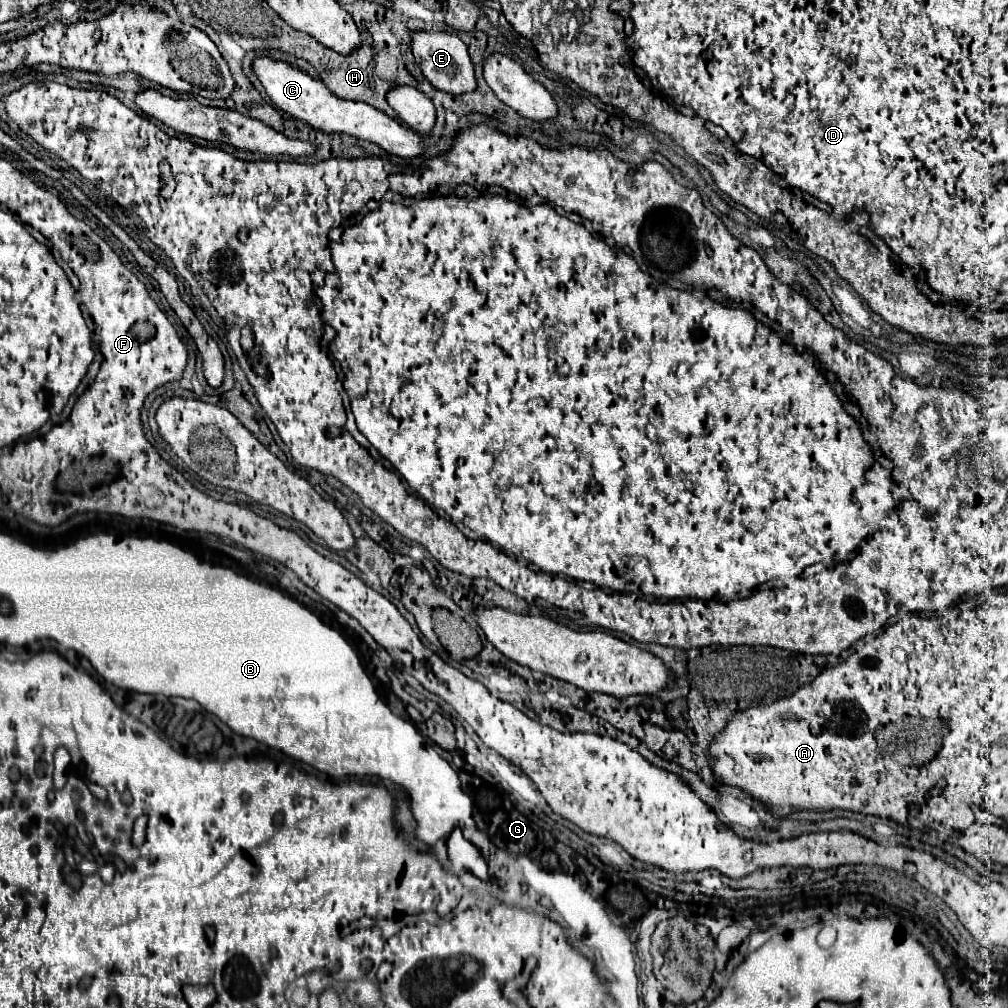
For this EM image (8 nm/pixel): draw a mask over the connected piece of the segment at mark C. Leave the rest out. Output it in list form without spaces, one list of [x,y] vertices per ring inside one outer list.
[[[257,57],[251,63],[251,69],[255,77],[261,81],[265,93],[269,99],[285,113],[289,113],[293,119],[305,121],[311,127],[325,131],[325,133],[345,133],[353,135],[357,139],[373,141],[387,153],[399,155],[399,157],[415,157],[419,155],[421,149],[421,137],[413,131],[407,131],[401,123],[385,115],[383,111],[361,103],[361,101],[347,101],[337,95],[333,95],[319,79],[309,77],[303,69],[293,67],[287,61],[281,59],[269,59],[269,57]]]

